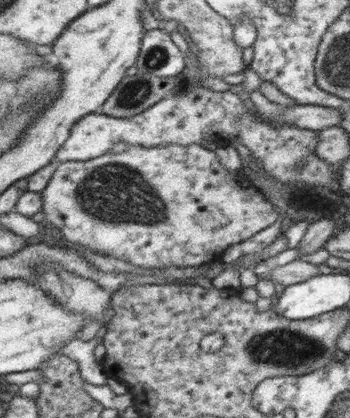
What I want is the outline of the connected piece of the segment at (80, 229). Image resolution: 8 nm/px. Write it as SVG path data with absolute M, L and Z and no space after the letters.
M165 144L153 147L129 145L129 149L121 153L112 153L111 151L103 156L86 161L69 161L59 163L56 171L52 174L49 184L42 190L41 212L45 213L47 222L53 224L56 235L65 243L71 246L84 249L85 247L93 249L98 253L114 256L129 264L141 266L144 268L163 268L175 265L176 267L194 267L200 266L204 262L210 262L215 256L221 256L228 246L243 242L257 232L261 232L267 226L271 226L278 217L278 213L273 205L253 186L247 176L241 172L231 172L226 169L215 151L208 150L197 144L183 146L181 144Z

